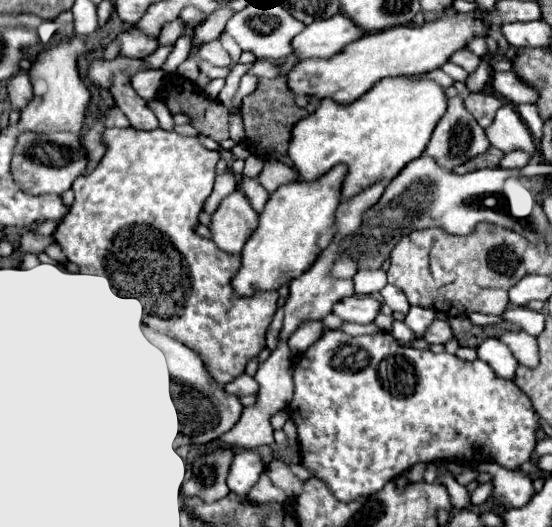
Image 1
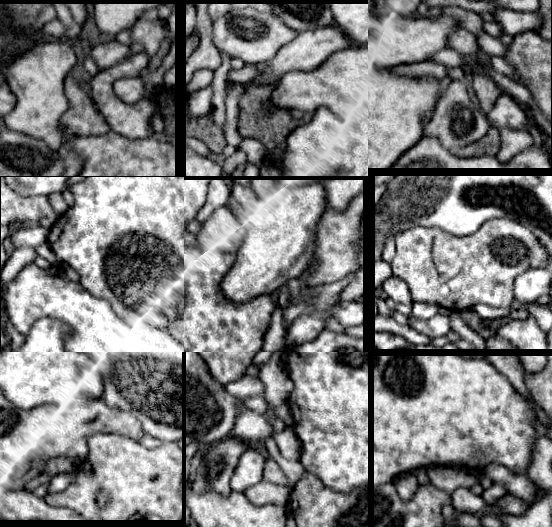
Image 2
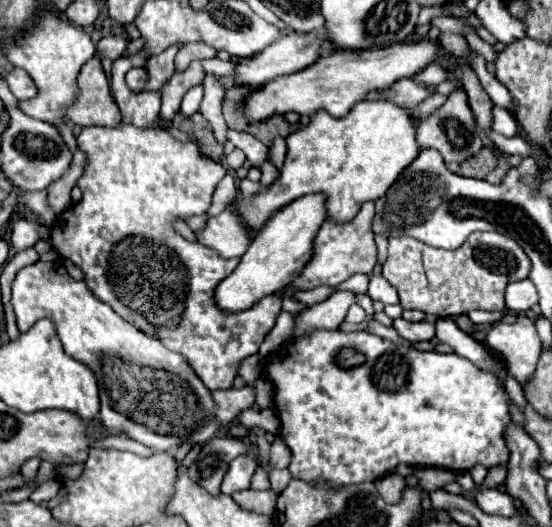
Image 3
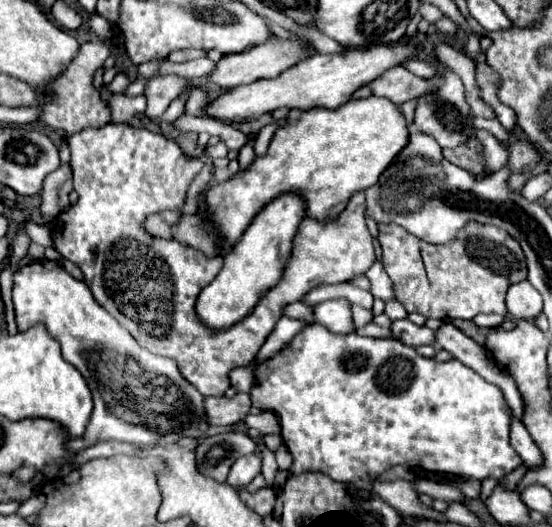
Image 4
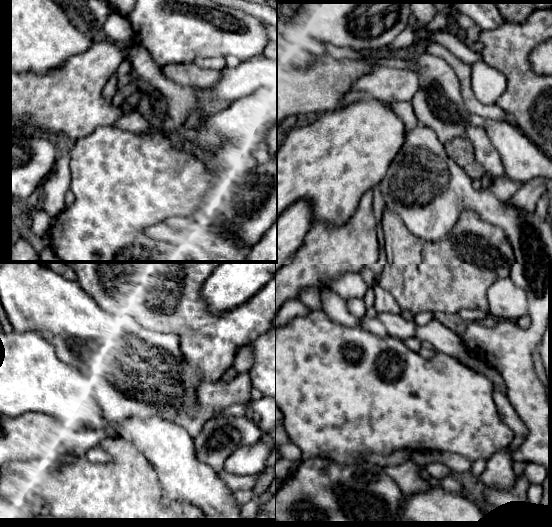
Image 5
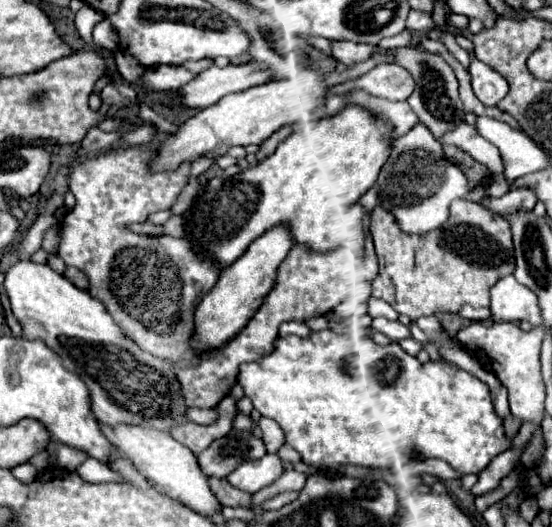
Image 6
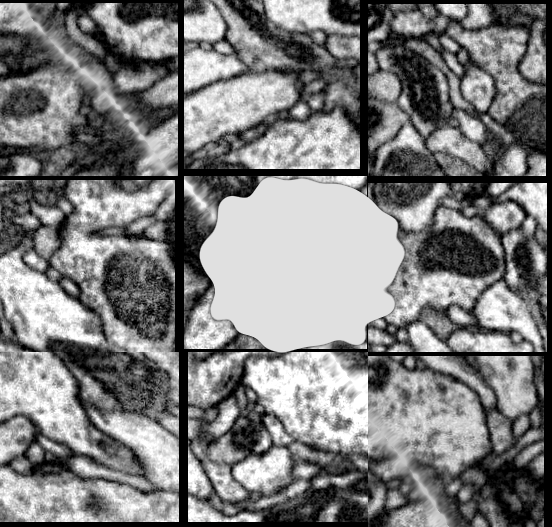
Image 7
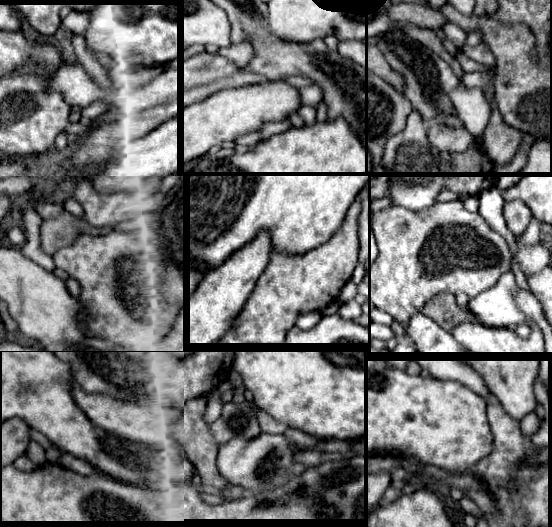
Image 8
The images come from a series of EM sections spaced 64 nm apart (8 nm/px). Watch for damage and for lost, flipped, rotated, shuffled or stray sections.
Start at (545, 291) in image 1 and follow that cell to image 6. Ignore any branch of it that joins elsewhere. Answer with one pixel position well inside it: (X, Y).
(511, 301)

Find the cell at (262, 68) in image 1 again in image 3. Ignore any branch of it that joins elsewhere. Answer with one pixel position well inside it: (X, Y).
(220, 68)

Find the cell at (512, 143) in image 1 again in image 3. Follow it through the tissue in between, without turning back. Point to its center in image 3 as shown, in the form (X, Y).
(503, 123)

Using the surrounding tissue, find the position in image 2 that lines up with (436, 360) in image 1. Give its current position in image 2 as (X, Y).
(443, 361)

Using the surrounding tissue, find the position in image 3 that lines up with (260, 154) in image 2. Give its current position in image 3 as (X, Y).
(263, 153)

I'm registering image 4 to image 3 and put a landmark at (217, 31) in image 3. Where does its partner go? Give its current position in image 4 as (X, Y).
(212, 30)

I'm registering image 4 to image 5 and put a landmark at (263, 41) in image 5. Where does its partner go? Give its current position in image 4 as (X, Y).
(245, 34)

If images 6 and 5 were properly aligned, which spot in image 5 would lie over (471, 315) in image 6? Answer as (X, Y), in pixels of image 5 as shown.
(466, 315)

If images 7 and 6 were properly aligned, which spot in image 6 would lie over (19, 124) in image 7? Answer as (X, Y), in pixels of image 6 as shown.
(24, 121)

